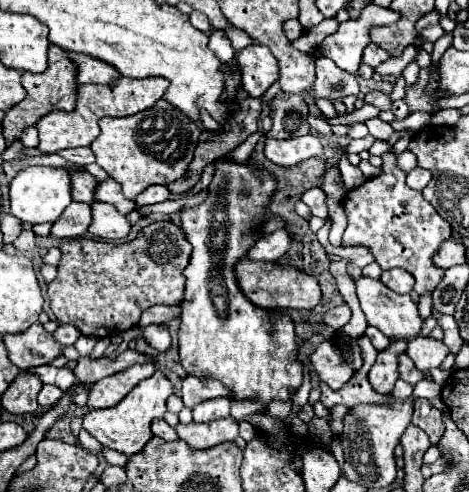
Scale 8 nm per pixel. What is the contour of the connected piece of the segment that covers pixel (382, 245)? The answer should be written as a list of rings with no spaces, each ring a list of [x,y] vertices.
[[[384,153],[382,159],[382,175],[368,179],[358,189],[352,189],[344,195],[342,207],[348,227],[342,235],[342,245],[368,247],[382,269],[406,269],[416,279],[414,291],[422,295],[424,291],[432,291],[446,273],[446,269],[434,265],[434,255],[450,237],[452,229],[420,191],[414,191],[406,185],[406,173],[396,167],[396,157],[392,153]]]

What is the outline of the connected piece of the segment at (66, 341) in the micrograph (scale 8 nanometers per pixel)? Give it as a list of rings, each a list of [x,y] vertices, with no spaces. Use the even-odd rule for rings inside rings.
[[[62,325],[58,327],[52,337],[60,343],[60,345],[72,345],[78,337],[80,337],[80,331],[74,327],[74,325]]]

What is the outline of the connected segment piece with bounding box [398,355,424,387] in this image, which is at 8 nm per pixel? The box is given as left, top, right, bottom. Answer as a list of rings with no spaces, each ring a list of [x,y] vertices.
[[[406,355],[400,357],[400,367],[398,367],[398,371],[400,371],[400,379],[404,379],[406,383],[410,383],[412,387],[414,387],[418,381],[424,379],[424,373],[418,371],[418,369],[414,367],[414,363],[410,361],[410,357],[406,357]]]

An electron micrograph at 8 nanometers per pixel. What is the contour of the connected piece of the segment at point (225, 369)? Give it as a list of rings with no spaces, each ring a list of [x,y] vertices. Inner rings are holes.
[[[222,161],[216,165],[208,189],[210,195],[204,203],[180,211],[182,229],[186,233],[186,239],[194,247],[188,269],[184,271],[186,295],[182,301],[182,325],[178,331],[180,361],[188,373],[200,377],[202,381],[218,379],[230,391],[230,399],[234,403],[252,399],[262,405],[264,413],[268,413],[270,411],[268,407],[274,399],[290,401],[302,385],[302,365],[296,361],[294,323],[290,317],[272,317],[268,311],[246,301],[246,297],[240,293],[234,279],[234,263],[246,255],[250,245],[254,245],[254,239],[250,235],[252,231],[258,229],[262,221],[266,203],[276,189],[276,179],[266,171],[250,169],[248,165]],[[270,319],[276,319],[274,327],[268,323]]]

